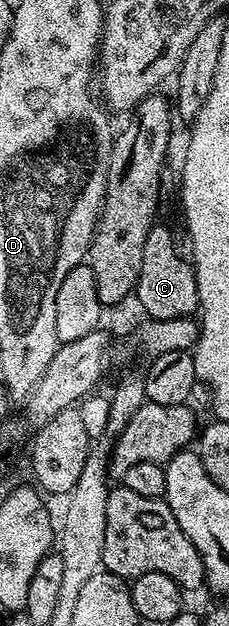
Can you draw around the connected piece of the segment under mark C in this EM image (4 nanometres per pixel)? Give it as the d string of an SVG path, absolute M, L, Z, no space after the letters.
M154 223L151 231L147 231L147 243L143 243L143 267L139 271L135 290L135 298L145 308L144 316L155 321L196 314L201 304L192 264L181 258L173 242L173 233L167 226L165 223Z

